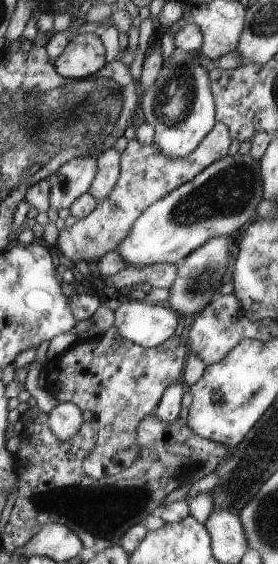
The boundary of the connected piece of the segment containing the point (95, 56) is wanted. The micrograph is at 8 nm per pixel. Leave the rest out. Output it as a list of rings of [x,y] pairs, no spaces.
[[[79,33],[70,38],[52,65],[63,79],[80,80],[92,76],[105,62],[98,33]]]

